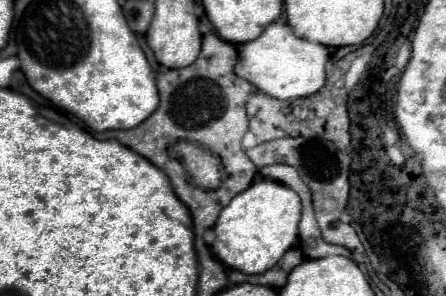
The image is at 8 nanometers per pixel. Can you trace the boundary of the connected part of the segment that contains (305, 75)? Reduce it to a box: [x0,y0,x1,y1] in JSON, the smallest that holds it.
[235,22,329,98]

